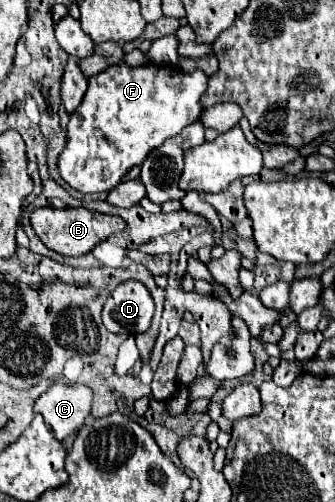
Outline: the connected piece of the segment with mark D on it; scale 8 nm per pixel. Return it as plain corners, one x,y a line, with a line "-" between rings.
138,280
122,282
108,298
102,310
104,326
110,332
140,334
152,324
154,300
146,286

